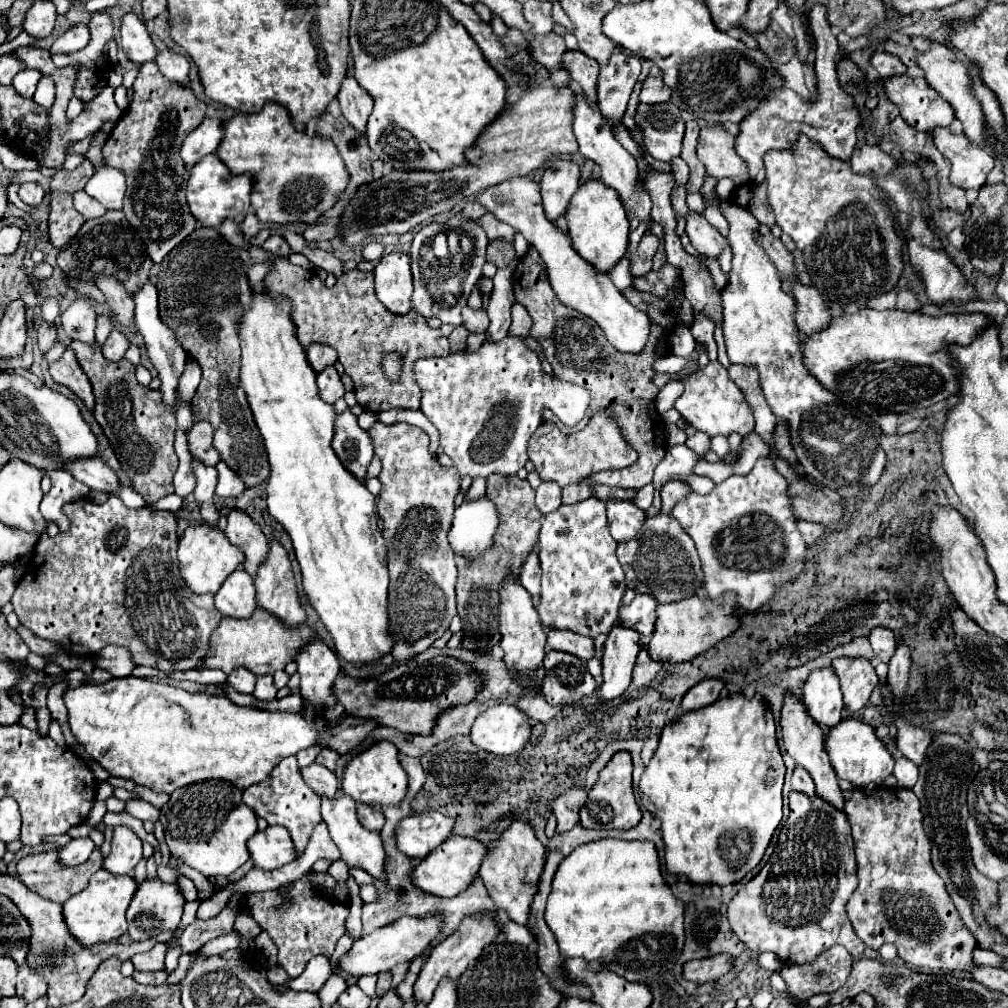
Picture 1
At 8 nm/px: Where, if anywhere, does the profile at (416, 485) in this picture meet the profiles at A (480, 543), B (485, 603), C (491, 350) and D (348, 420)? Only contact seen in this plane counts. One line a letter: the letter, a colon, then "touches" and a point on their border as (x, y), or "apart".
A: touches (449, 532)
B: touches (455, 584)
C: touches (457, 473)
D: touches (371, 442)

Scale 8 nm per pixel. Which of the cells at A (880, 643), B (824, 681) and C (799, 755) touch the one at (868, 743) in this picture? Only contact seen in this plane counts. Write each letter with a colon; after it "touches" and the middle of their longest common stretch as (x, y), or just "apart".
A: apart
B: touches (835, 726)
C: touches (829, 758)

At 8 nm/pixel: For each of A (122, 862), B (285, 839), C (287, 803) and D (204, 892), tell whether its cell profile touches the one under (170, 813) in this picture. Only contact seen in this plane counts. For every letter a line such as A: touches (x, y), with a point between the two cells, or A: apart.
A: apart
B: touches (247, 846)
C: touches (247, 804)
D: touches (196, 870)

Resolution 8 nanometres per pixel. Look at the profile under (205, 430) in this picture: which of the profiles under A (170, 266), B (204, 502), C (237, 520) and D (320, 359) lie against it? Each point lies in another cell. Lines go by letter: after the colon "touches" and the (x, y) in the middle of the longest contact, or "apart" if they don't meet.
A: touches (213, 437)
B: touches (203, 462)
C: apart
D: apart

